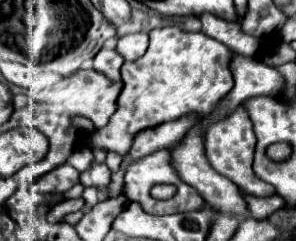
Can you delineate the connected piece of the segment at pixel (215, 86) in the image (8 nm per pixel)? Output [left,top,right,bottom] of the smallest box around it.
[92,26,234,156]

